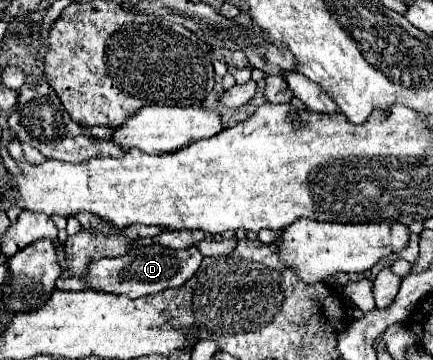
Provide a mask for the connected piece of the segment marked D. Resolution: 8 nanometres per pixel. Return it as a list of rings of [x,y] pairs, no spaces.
[[[152,243],[140,249],[134,249],[122,257],[94,261],[88,267],[86,281],[96,291],[106,291],[106,293],[138,299],[138,297],[146,297],[170,287],[184,285],[184,281],[188,281],[188,277],[192,277],[192,273],[196,273],[198,267],[200,267],[200,251],[196,247],[176,251],[176,249],[168,249],[164,245]]]

